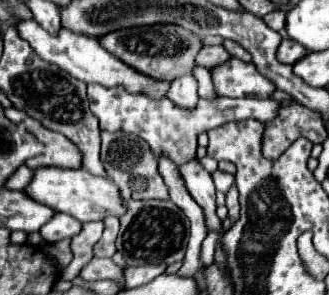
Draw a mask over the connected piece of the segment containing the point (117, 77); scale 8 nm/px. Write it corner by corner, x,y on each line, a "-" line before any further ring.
34,18
30,20
16,20
16,30
18,30
18,36
22,40
26,40
32,50
44,60
44,62
52,62
56,64
58,68
62,68
64,72
72,74
74,78
86,82
86,84
102,84
102,86
126,86
126,90
132,90
132,92
144,92
144,94
164,94
166,96
166,90
168,90
168,82
156,82
154,78
148,78
136,70
132,70
130,66
126,66
124,62
120,62
116,56
108,54
108,50
104,50
98,42
98,38
92,38
92,36
82,36
82,34
72,34
70,30
62,28
58,30
56,34
50,34
46,32

